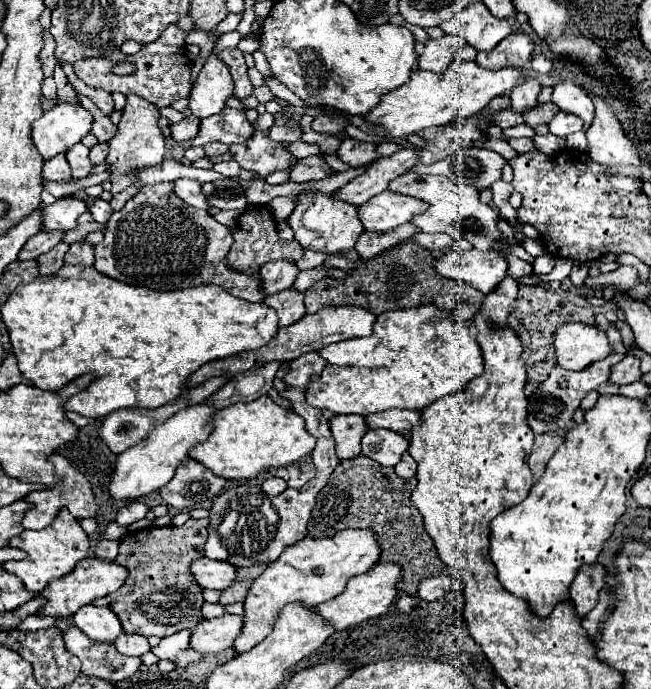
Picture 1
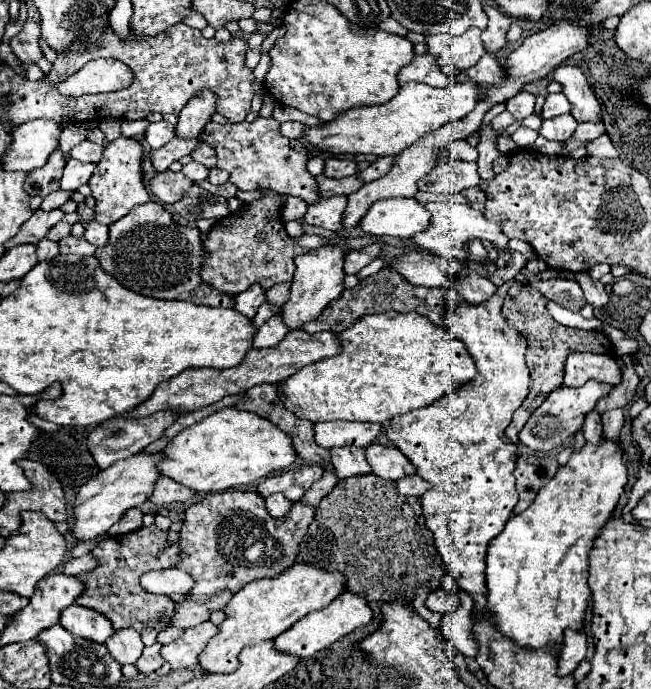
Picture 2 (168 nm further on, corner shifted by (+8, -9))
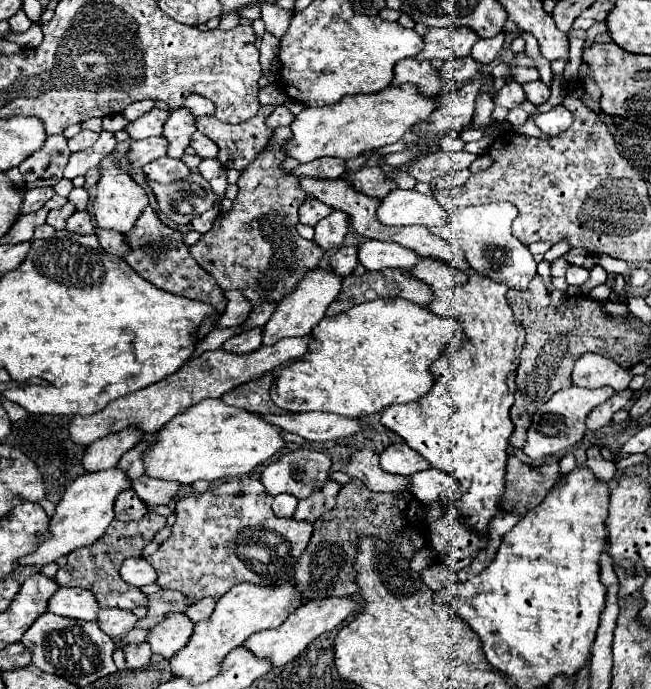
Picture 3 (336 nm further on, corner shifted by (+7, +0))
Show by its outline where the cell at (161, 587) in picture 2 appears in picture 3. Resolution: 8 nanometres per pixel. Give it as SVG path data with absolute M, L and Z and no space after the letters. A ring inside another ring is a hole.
M143 557L125 559L121 569L119 569L119 575L125 583L129 583L133 587L143 587L143 585L149 585L157 579L155 569Z

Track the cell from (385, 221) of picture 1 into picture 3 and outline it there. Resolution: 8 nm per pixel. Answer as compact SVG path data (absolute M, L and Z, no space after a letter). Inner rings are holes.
M395 189L387 195L379 209L377 219L383 225L423 225L423 227L441 227L451 221L451 215L429 195L417 191L403 191Z

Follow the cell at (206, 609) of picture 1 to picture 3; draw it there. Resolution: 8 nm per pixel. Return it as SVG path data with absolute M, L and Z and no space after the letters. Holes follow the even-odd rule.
M133 629L131 633L127 633L127 637L123 637L123 641L115 641L115 647L121 647L121 643L143 643L147 639L145 629Z

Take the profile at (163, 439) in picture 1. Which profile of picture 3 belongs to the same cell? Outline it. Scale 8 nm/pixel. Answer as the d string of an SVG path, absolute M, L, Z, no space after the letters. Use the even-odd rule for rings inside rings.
M107 469L107 471L99 471L99 473L87 473L79 479L75 479L63 493L63 497L59 499L59 503L55 505L55 515L49 519L49 537L39 541L39 547L29 553L27 557L21 557L17 561L19 567L41 567L47 563L57 561L63 555L73 553L79 547L89 547L93 545L99 537L103 537L105 529L109 527L111 519L113 519L113 503L115 497L123 491L129 489L131 483L127 479L125 473L121 473L119 469Z

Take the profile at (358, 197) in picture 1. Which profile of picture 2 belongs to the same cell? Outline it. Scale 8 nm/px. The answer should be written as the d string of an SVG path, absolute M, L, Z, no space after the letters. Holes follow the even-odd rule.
M330 196L320 198L314 206L308 206L308 212L304 220L314 226L322 226L328 230L340 230L342 228L342 214L346 208L348 196Z

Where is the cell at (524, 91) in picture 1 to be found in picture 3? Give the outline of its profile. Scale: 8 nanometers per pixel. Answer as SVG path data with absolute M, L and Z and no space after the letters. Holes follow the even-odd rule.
M509 81L505 83L499 91L495 91L493 95L493 103L499 105L499 107L507 107L507 109L513 109L513 107L519 107L519 103L525 101L525 95L523 95L523 87L515 81Z

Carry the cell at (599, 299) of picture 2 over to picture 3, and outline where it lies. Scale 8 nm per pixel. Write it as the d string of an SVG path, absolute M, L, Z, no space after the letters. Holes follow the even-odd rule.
M571 265L565 273L565 279L569 285L583 285L589 277L589 271L583 269L583 267L577 267L577 265Z

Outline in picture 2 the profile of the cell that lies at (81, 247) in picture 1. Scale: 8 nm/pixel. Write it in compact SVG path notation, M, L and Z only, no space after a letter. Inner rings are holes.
M68 236L60 240L60 254L76 254L76 256L92 256L96 252L96 246L86 242L84 238Z

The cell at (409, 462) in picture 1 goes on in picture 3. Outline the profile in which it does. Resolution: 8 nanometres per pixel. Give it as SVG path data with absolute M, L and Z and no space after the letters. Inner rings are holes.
M427 469L411 475L411 493L421 501L421 503L431 503L437 501L437 497L445 491L455 491L459 485L455 477L449 473L443 473L439 469Z

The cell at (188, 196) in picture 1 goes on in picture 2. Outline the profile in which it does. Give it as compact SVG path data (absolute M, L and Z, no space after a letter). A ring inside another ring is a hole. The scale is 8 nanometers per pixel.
M160 172L158 176L152 178L150 182L150 192L162 202L172 206L174 202L180 202L182 196L186 194L186 190L192 186L194 182L190 182L182 172Z

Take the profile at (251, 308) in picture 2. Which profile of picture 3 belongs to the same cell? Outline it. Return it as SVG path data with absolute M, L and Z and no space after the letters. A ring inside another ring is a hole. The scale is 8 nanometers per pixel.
M227 291L225 299L227 299L227 307L225 307L225 313L219 317L219 321L215 323L217 329L241 325L251 311L251 305L245 301L243 293L239 291Z

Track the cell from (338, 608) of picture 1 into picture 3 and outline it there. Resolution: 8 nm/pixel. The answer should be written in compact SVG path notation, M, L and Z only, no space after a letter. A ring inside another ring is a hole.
M329 597L329 599L317 599L317 601L309 601L305 605L301 605L299 609L295 609L295 613L291 613L283 625L275 627L275 629L265 629L259 633L253 633L251 637L247 637L247 641L243 641L243 647L249 649L255 657L259 659L269 659L273 667L283 667L285 663L293 661L301 651L307 649L307 645L327 633L333 631L347 615L357 613L361 609L359 603L345 599L345 597Z

